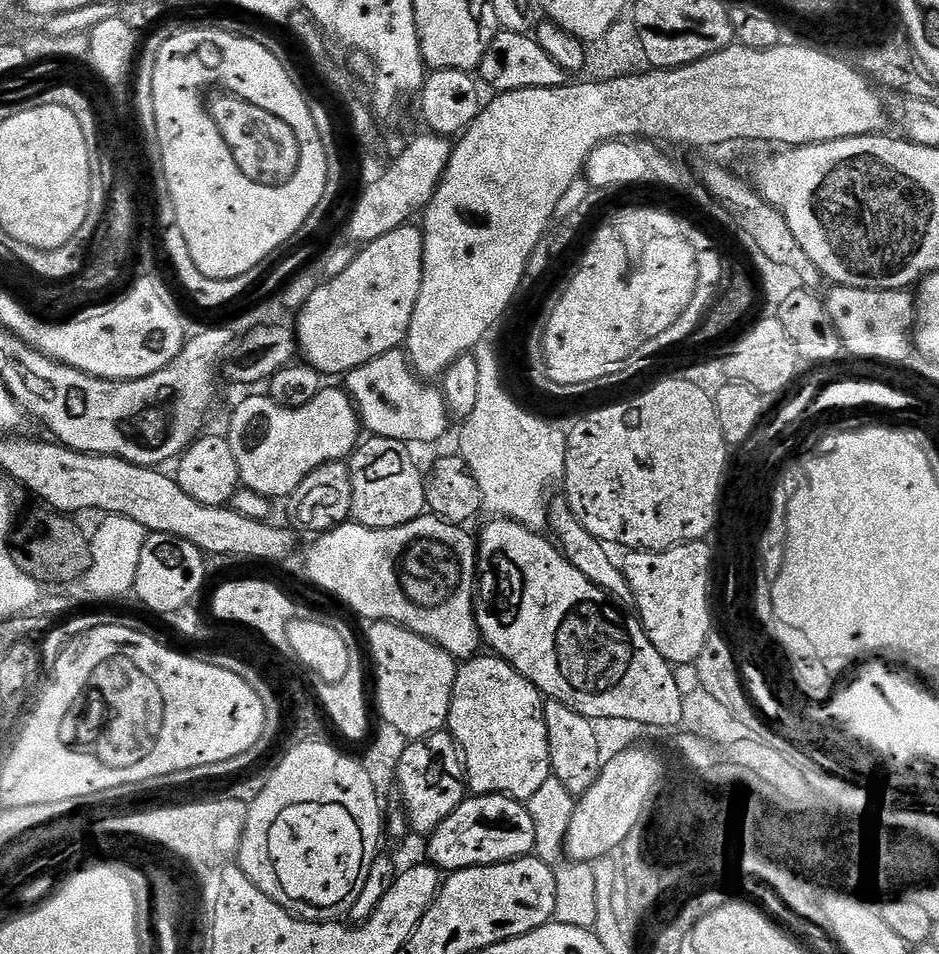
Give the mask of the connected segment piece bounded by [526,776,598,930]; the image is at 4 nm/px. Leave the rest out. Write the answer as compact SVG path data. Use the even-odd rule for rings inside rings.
M548 777L538 793L527 802L528 812L534 821L535 850L534 854L540 861L546 862L555 874L555 919L557 923L578 926L579 928L593 929L597 920L596 882L593 869L579 868L575 863L565 862L564 851L566 836L572 820L575 797L556 777Z

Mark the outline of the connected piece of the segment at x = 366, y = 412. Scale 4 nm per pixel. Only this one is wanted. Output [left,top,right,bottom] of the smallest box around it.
[346,348,450,446]

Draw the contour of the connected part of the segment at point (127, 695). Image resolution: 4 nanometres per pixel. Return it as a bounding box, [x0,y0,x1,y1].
[96,654,162,768]

